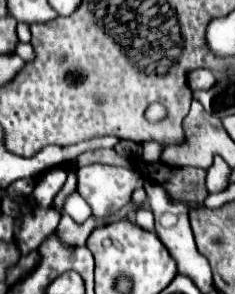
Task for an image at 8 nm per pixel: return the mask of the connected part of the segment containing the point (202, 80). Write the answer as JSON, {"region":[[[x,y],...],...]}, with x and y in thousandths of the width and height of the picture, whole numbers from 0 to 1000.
{"region":[[[834,235],[834,241],[817,241],[809,262],[800,262],[800,276],[809,276],[817,303],[877,303],[877,296],[902,296],[919,282],[902,241],[885,241],[885,235]]]}

